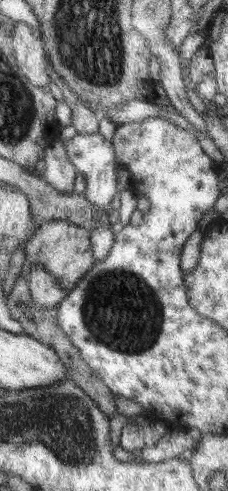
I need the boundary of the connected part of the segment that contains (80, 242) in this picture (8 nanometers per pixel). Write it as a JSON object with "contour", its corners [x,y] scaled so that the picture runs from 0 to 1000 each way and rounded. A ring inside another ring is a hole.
{"contour":[[[206,450],[184,454],[136,487],[110,495],[110,523],[132,540],[180,540],[224,556],[259,585],[298,595],[316,591],[346,568],[408,544],[421,527],[399,511],[395,470],[320,458],[303,450]]]}

